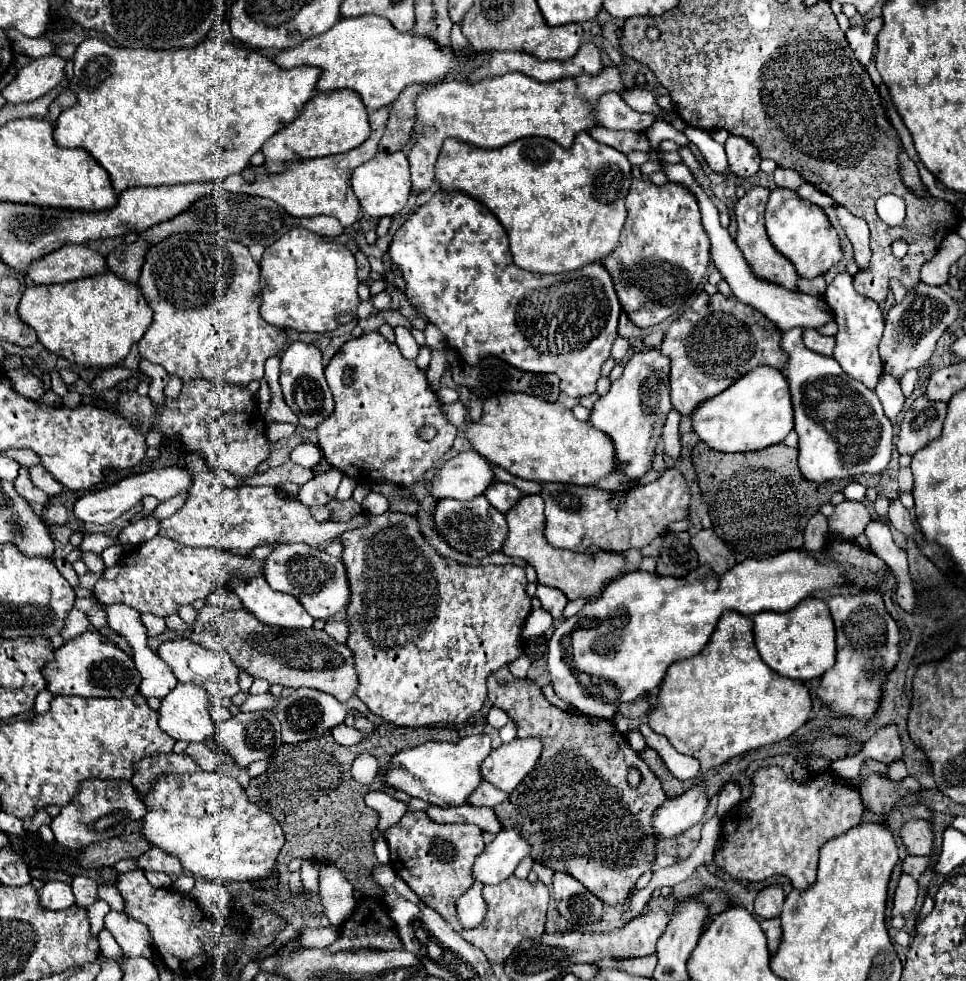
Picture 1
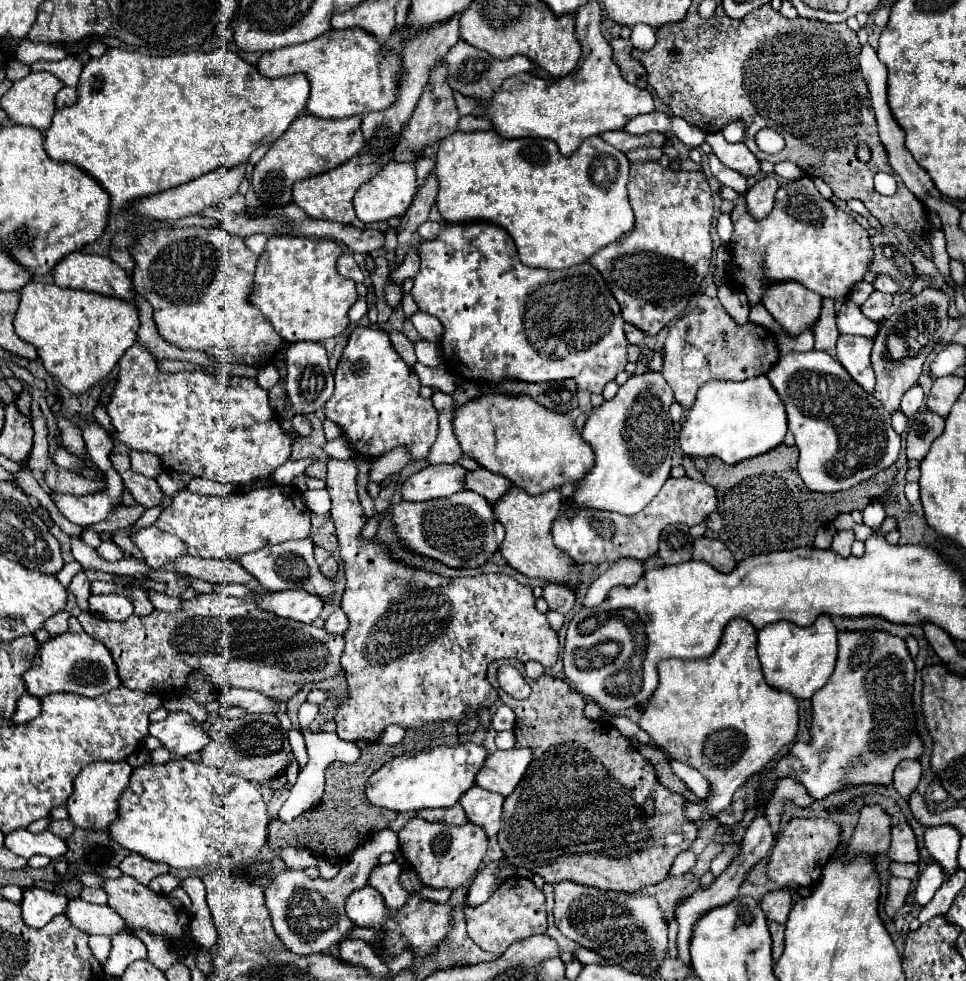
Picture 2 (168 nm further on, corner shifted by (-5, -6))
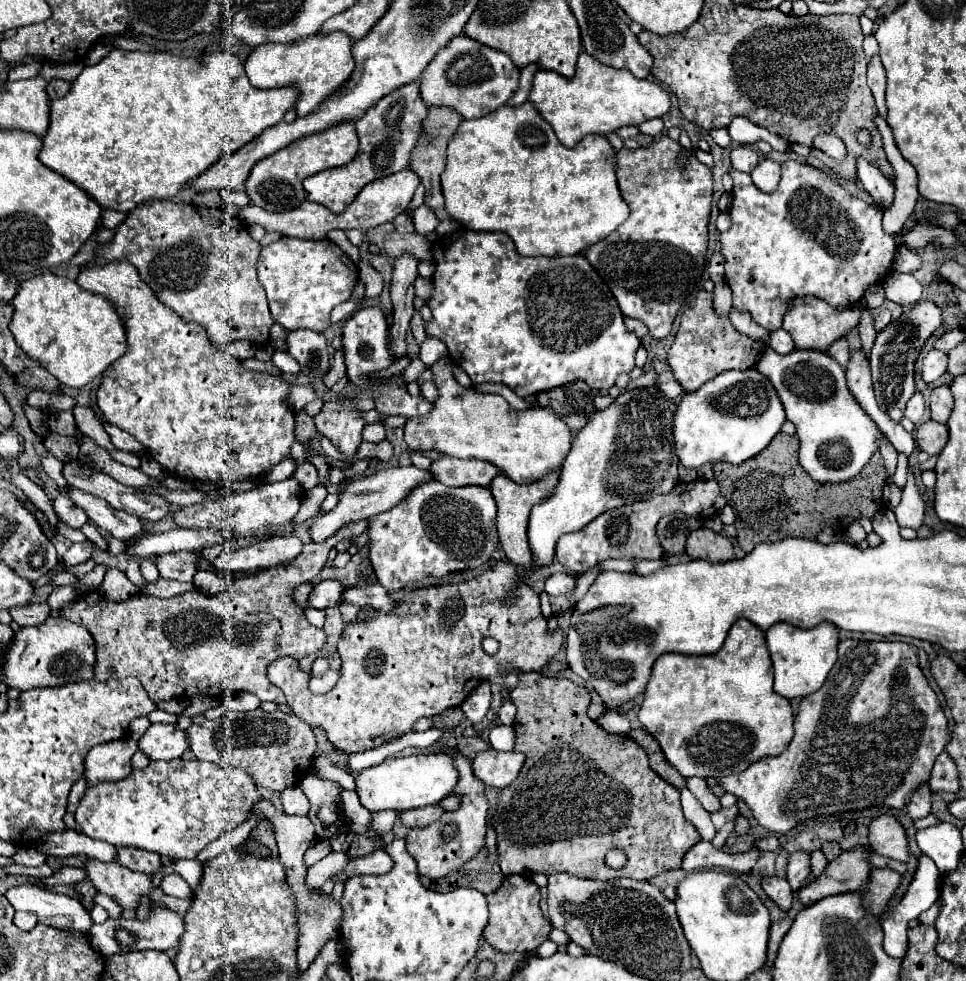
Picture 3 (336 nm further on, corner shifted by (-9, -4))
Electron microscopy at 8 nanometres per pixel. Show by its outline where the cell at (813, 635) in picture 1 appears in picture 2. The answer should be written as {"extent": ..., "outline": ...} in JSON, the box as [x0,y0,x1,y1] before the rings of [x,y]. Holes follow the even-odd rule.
{"extent":[758,614,838,698],"outline":[[[826,614],[816,618],[810,626],[796,626],[792,622],[768,624],[758,630],[758,658],[770,686],[786,690],[796,698],[810,698],[834,672],[838,658],[838,630]]]}

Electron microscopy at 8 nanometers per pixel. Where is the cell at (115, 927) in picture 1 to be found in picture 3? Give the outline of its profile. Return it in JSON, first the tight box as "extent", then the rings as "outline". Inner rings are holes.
{"extent":[6,886,92,932],"outline":[[[12,886],[6,894],[14,910],[34,912],[40,924],[58,928],[58,930],[78,930],[88,932],[92,926],[90,912],[74,898],[56,894],[40,886]]]}

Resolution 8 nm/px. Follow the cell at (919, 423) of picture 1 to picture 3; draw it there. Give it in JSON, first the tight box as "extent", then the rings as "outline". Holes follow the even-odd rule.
{"extent":[916,420,948,456],"outline":[[[934,420],[924,422],[924,424],[918,428],[916,442],[918,442],[920,450],[924,450],[924,452],[930,454],[930,456],[936,456],[936,454],[942,452],[942,448],[944,448],[946,442],[948,442],[948,428],[946,428],[944,424],[934,422]]]}

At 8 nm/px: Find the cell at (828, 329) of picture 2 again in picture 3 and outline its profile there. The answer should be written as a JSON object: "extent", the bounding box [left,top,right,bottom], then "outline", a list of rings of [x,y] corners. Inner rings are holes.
{"extent":[828,340,850,366],"outline":[[[836,340],[834,346],[828,348],[828,354],[830,354],[840,366],[846,366],[846,364],[848,364],[848,358],[850,358],[850,354],[848,354],[848,342],[846,342],[846,340]]]}

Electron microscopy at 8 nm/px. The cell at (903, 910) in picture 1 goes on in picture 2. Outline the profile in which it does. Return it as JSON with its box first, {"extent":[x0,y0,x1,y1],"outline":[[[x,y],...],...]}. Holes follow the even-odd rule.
{"extent":[886,876,912,918],"outline":[[[896,876],[890,878],[888,898],[886,898],[886,914],[890,918],[894,918],[902,910],[902,906],[906,904],[908,894],[910,894],[910,886],[912,886],[912,882],[906,878],[896,878]]]}

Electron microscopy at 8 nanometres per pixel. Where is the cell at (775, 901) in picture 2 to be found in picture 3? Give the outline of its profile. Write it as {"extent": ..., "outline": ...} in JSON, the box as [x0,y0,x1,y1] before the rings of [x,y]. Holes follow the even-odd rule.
{"extent":[762,876,794,910],"outline":[[[778,876],[764,878],[764,880],[762,880],[762,888],[764,888],[764,892],[768,894],[768,898],[770,898],[772,902],[776,902],[782,910],[790,910],[794,892],[792,892],[792,888],[788,886],[788,880],[786,880],[786,878],[778,878]]]}

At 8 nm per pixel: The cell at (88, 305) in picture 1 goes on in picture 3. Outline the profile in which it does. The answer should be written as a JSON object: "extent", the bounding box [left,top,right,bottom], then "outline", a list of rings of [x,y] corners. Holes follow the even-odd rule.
{"extent":[10,272,126,388],"outline":[[[48,272],[22,282],[20,290],[12,300],[12,308],[14,318],[10,322],[10,332],[14,334],[16,344],[24,350],[28,358],[36,360],[64,386],[70,388],[86,386],[90,380],[102,374],[116,358],[120,358],[120,354],[126,352],[126,330],[120,316],[116,316],[116,310],[110,306],[110,302],[104,300],[102,296],[86,292],[70,278]]]}

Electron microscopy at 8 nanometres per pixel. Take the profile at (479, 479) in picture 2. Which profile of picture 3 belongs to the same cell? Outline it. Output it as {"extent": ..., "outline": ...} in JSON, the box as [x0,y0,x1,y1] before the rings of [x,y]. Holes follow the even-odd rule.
{"extent":[430,456,500,486],"outline":[[[442,456],[440,460],[434,460],[430,466],[430,474],[446,486],[466,486],[466,484],[490,486],[492,478],[498,472],[500,470],[496,466],[478,458],[462,460],[462,458]]]}

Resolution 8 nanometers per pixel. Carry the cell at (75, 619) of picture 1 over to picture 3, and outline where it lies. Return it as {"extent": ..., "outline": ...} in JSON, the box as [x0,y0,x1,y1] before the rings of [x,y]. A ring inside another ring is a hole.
{"extent":[10,604,50,626],"outline":[[[32,604],[32,606],[20,606],[20,610],[10,612],[12,620],[20,626],[38,626],[50,616],[48,604]]]}

